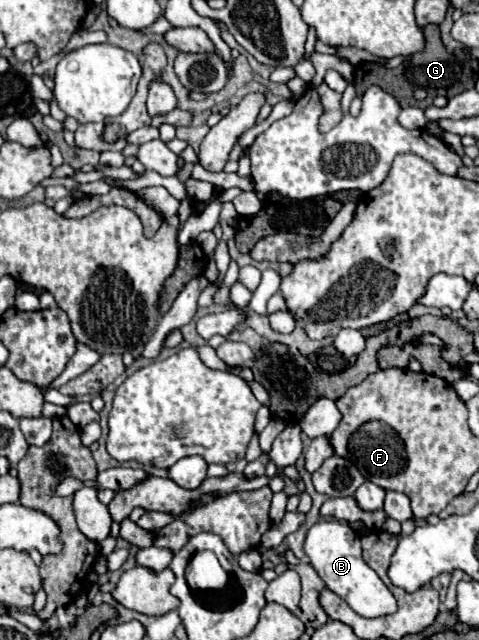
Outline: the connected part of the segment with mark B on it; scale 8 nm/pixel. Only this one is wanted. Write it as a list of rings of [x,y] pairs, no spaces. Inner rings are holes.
[[[318,521],[310,527],[304,551],[310,557],[312,567],[326,583],[330,591],[334,591],[340,599],[344,599],[358,615],[362,617],[384,617],[396,611],[396,599],[388,591],[388,587],[380,581],[374,569],[370,569],[362,559],[360,535],[344,521]]]

